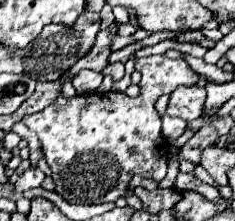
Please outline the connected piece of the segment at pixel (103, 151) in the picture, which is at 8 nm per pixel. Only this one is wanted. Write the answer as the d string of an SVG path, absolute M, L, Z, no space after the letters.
M164 55L136 59L135 70L141 73L140 95L128 97L126 93L88 93L76 97L64 97L62 93L54 103L50 103L44 111L24 117L22 121L38 133L42 143L44 159L52 169L52 179L56 183L56 193L74 205L96 205L96 203L114 203L124 197L128 191L128 183L132 175L150 177L154 181L162 181L166 177L168 167L168 147L160 133L160 115L154 109L154 103L162 95L170 95L178 85L196 85L200 75L190 69L184 59L168 59Z

